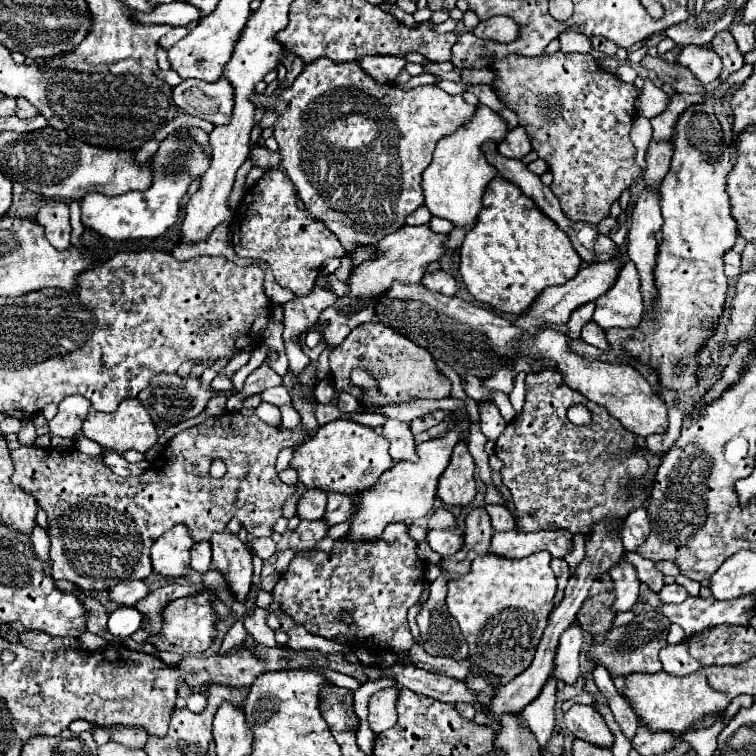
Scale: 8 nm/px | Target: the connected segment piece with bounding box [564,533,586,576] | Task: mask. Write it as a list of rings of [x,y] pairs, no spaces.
[[[583,534],[573,536],[573,549],[568,553],[564,560],[568,563],[571,571],[571,576],[575,574],[576,567],[581,563],[585,557],[585,541],[586,537]]]

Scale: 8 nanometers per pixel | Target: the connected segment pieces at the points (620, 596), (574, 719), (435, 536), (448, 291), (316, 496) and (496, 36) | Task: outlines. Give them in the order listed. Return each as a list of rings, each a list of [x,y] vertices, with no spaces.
[[[623,557],[609,569],[609,575],[615,583],[617,601],[613,605],[613,611],[629,611],[639,595],[639,577],[635,577],[635,567],[625,565]]]
[[[573,705],[565,713],[565,727],[577,737],[591,745],[613,747],[613,735],[607,729],[603,717],[591,705]]]
[[[459,527],[453,529],[433,529],[427,535],[427,543],[441,557],[455,555],[463,547],[463,531]]]
[[[435,271],[435,273],[425,273],[423,279],[421,279],[421,285],[431,289],[431,291],[437,291],[437,293],[443,293],[443,295],[453,295],[457,291],[457,283],[455,279],[445,273],[445,271]]]
[[[307,489],[297,503],[297,517],[317,521],[323,517],[327,505],[327,493],[321,489]]]
[[[491,17],[487,21],[481,21],[473,29],[473,35],[481,39],[491,39],[497,43],[511,43],[515,41],[515,35],[519,35],[519,27],[509,17]]]

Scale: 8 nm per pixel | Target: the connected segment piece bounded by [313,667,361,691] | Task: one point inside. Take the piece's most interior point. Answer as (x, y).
(345, 681)

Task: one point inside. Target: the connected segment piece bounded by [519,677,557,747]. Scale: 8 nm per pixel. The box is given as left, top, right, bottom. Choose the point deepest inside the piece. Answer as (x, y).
(540, 714)

